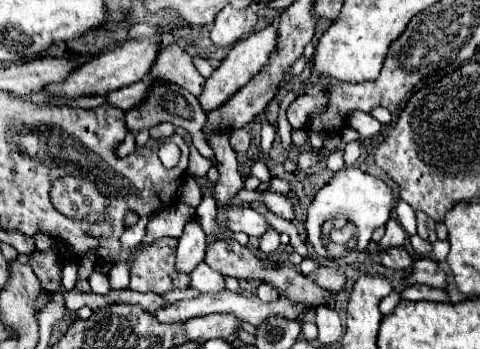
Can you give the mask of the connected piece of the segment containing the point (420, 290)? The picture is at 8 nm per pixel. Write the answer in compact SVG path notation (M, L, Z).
M425 285L407 287L401 293L401 297L407 299L407 301L437 301L437 303L447 303L447 293L443 289L433 289L433 287L425 287Z

